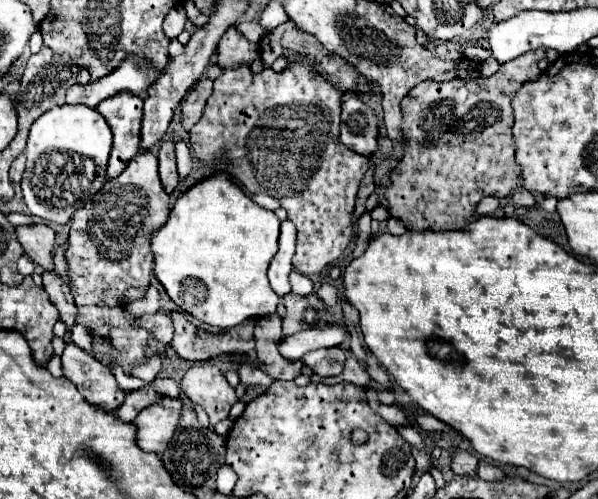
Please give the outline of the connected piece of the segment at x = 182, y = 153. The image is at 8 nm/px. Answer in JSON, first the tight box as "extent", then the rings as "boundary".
{"extent":[176,142,192,180],"boundary":[[[176,142],[176,164],[178,164],[178,174],[184,180],[192,170],[192,156],[186,142]]]}

